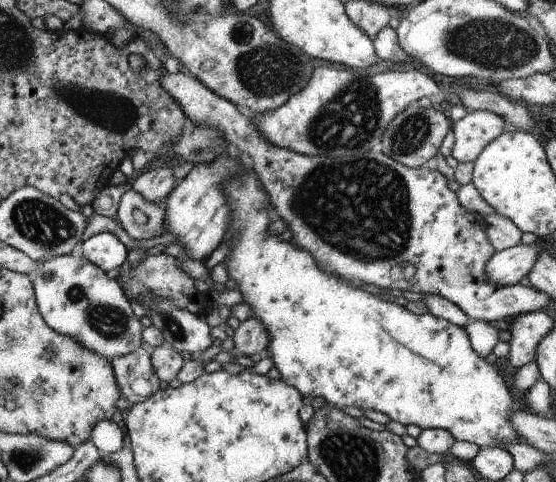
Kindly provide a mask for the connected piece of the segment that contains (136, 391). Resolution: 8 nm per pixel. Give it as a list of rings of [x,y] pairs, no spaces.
[[[145,346],[132,354],[111,360],[121,395],[132,404],[143,403],[161,390],[161,380],[152,364],[151,349]]]

